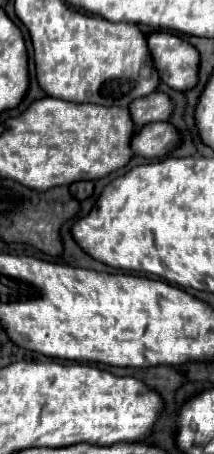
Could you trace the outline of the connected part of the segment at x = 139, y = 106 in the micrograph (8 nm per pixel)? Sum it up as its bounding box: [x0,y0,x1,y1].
[129,92,173,126]

